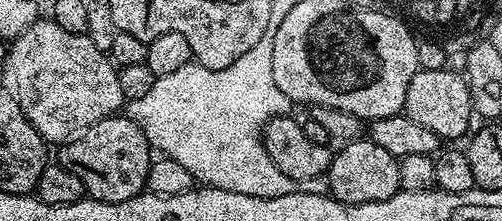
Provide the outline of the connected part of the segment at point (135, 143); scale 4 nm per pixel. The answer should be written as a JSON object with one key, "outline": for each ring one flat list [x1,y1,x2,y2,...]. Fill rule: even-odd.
{"outline":[[129,115,105,116,85,132,79,132,73,140,67,140,57,152,57,163,62,164,64,170,72,170,72,174,84,182,89,199,105,204,119,204,143,195,152,149,140,126,136,126]]}

